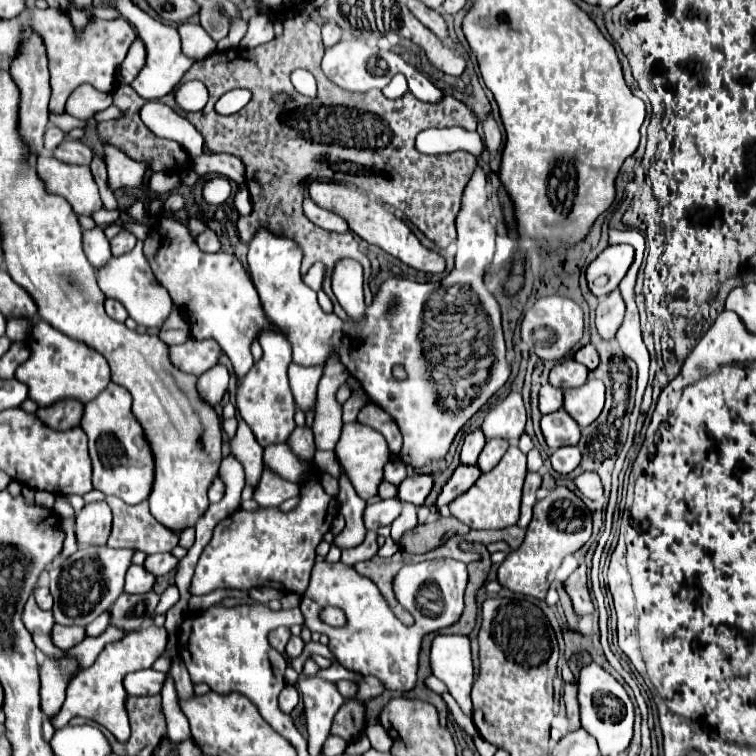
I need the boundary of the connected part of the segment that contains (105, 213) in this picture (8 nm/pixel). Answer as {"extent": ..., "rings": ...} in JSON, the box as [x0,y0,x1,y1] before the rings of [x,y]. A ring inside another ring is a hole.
{"extent":[92,207,121,226],"rings":[[[103,207],[101,210],[92,214],[92,219],[99,226],[107,226],[107,224],[112,224],[119,220],[120,214],[121,211],[119,209],[112,211]]]}

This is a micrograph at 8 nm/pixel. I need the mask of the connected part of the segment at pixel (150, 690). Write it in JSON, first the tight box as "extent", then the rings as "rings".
{"extent":[125,668,165,696],"rings":[[[153,668],[133,672],[133,674],[129,674],[129,678],[125,678],[125,688],[127,688],[129,696],[159,694],[163,690],[163,684],[165,684],[165,674],[157,672]]]}

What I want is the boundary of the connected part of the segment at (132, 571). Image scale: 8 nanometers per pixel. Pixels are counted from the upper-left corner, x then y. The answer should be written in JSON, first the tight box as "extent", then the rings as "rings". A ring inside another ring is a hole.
{"extent":[124,564,156,594],"rings":[[[133,564],[126,572],[124,592],[127,594],[145,594],[149,592],[156,582],[156,577],[149,574],[143,566]]]}

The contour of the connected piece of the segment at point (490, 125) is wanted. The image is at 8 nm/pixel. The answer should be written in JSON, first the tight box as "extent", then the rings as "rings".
{"extent":[483,114,501,154],"rings":[[[487,114],[485,120],[483,120],[483,136],[485,136],[485,144],[487,144],[489,152],[495,154],[497,148],[499,148],[499,144],[501,144],[501,132],[499,132],[499,126],[493,120],[491,114]]]}

